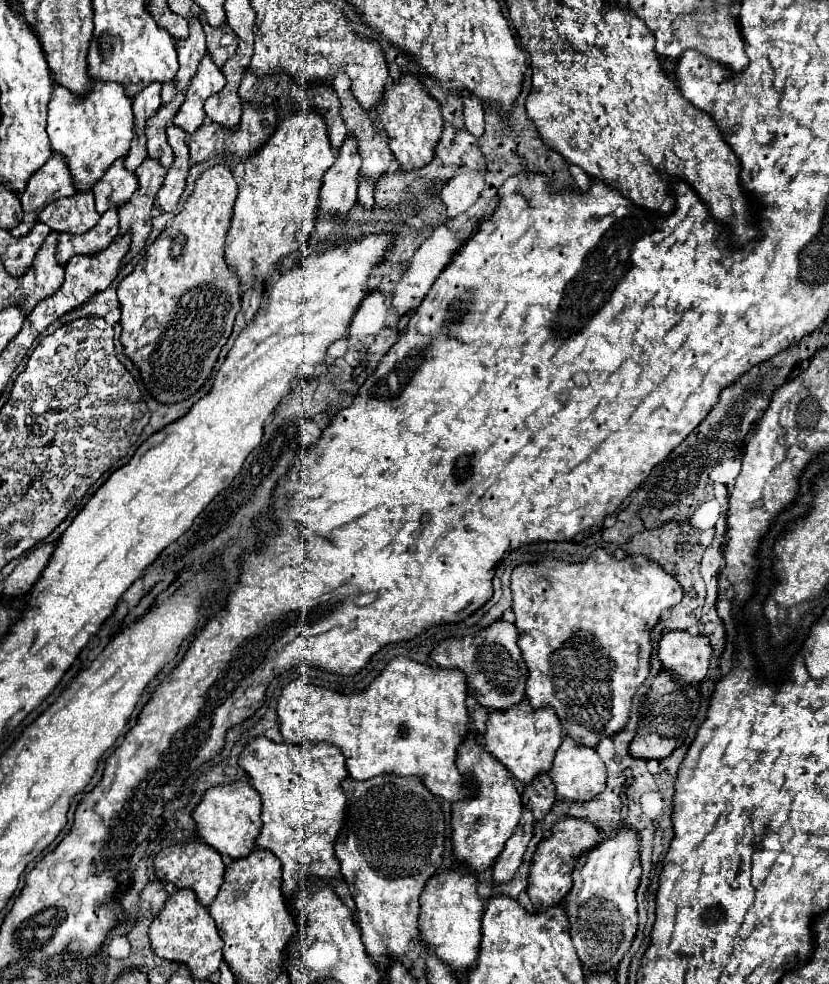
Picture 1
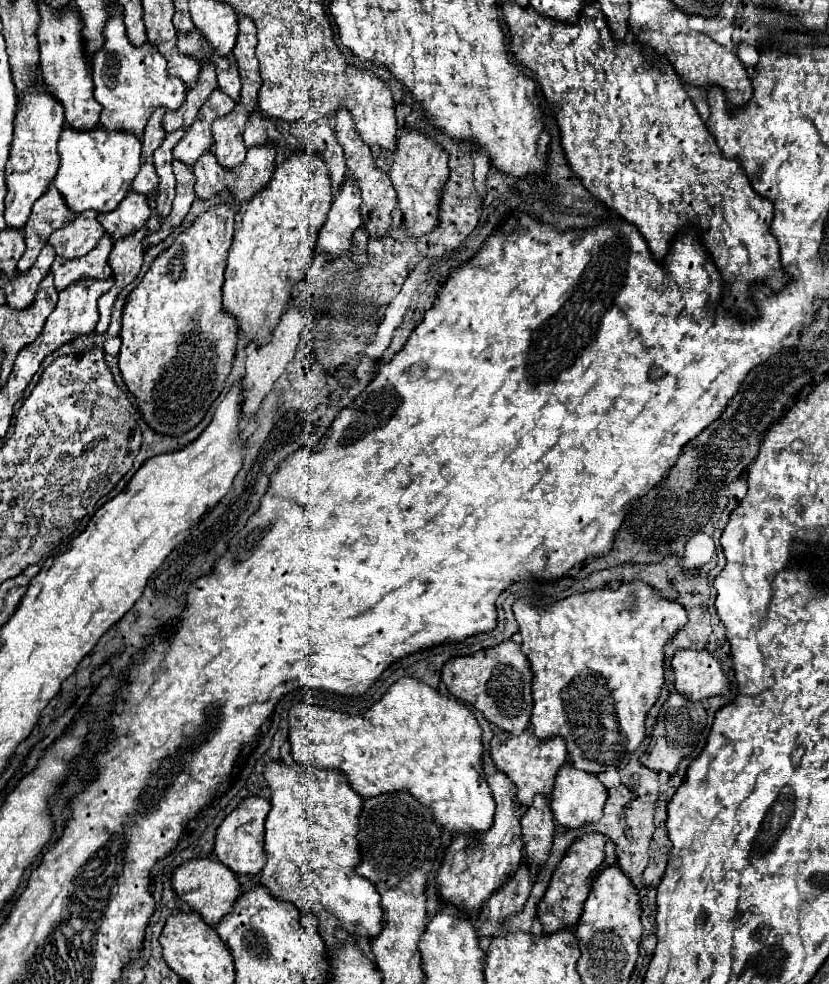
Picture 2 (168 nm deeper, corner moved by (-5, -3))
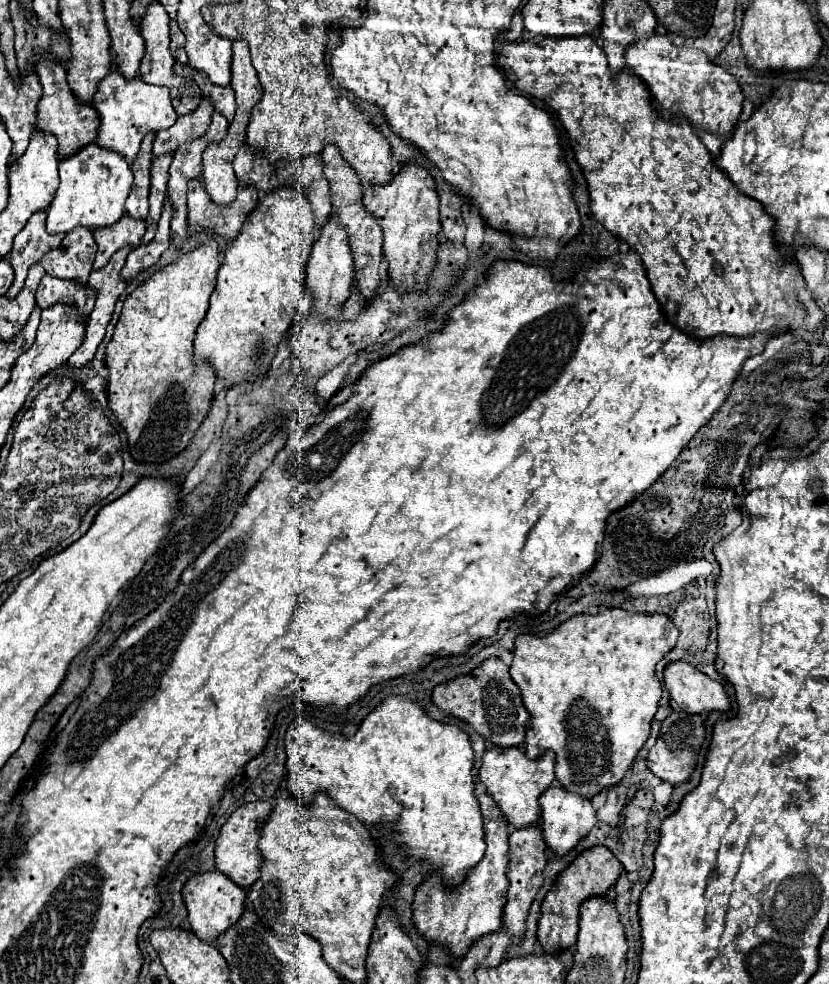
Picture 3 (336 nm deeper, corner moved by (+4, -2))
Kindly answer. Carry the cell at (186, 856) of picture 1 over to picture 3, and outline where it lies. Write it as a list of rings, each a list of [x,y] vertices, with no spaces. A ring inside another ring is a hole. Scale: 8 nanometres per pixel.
[[[206,871],[206,873],[192,875],[184,883],[182,897],[188,909],[188,921],[190,921],[192,933],[196,933],[206,943],[214,943],[214,939],[220,933],[224,933],[228,927],[232,927],[240,919],[244,911],[246,891],[236,883],[232,883],[232,879],[228,879],[220,871]]]

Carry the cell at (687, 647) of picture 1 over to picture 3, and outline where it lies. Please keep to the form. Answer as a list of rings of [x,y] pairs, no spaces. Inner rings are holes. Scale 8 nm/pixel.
[[[672,661],[664,669],[664,685],[670,699],[686,713],[728,711],[730,699],[724,687],[684,661]]]

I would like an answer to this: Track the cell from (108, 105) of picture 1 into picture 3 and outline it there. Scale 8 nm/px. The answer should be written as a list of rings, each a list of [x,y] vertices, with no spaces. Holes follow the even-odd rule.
[[[88,143],[74,155],[62,157],[58,161],[58,169],[60,185],[48,207],[48,233],[68,233],[76,225],[84,225],[88,229],[112,225],[126,213],[124,201],[130,193],[134,175],[128,161],[120,153],[108,151],[96,143]]]

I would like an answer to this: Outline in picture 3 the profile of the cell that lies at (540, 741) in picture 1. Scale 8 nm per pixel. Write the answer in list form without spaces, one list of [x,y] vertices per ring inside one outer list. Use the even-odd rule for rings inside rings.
[[[490,745],[484,751],[482,767],[480,767],[478,777],[486,785],[486,793],[492,795],[492,799],[504,811],[508,823],[514,829],[526,827],[526,825],[536,825],[536,821],[540,819],[538,797],[554,781],[554,753],[552,751],[544,751],[538,759],[530,761],[528,755],[524,753],[524,749],[520,749],[520,747],[498,749],[498,747]]]

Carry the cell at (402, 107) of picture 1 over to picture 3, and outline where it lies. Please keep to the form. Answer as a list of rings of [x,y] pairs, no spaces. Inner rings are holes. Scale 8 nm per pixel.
[[[408,161],[384,187],[366,187],[364,205],[378,217],[384,231],[384,255],[388,259],[388,273],[392,283],[404,291],[420,291],[430,277],[436,261],[436,247],[440,235],[438,191],[432,175],[416,161]]]

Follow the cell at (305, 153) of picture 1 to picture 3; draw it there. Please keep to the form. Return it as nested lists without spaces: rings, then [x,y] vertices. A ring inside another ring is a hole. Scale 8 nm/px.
[[[278,187],[260,199],[240,233],[224,251],[224,263],[218,271],[218,283],[210,297],[210,309],[200,323],[194,341],[194,359],[206,359],[214,367],[216,375],[226,381],[224,387],[232,387],[252,375],[268,375],[276,347],[284,337],[284,331],[290,327],[298,301],[304,295],[306,263],[314,243],[314,229],[316,223],[308,199],[300,191],[292,191],[292,187]]]

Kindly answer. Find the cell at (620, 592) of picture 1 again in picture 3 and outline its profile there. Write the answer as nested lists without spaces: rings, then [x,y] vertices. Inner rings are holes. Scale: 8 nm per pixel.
[[[602,607],[596,615],[588,615],[588,613],[574,615],[562,625],[558,625],[556,629],[552,629],[548,635],[518,635],[514,641],[516,647],[514,647],[514,661],[510,667],[510,675],[514,683],[520,687],[524,707],[530,713],[530,721],[526,727],[526,755],[530,759],[536,759],[536,755],[542,755],[546,749],[552,749],[556,753],[556,779],[568,791],[580,793],[584,797],[592,797],[604,787],[620,783],[626,771],[630,769],[636,753],[640,751],[640,747],[646,743],[650,735],[650,723],[656,715],[658,701],[662,697],[662,687],[660,687],[654,667],[674,647],[676,639],[678,639],[678,631],[676,631],[676,625],[672,625],[672,619],[668,619],[668,615],[640,615],[636,611],[626,611],[620,607]]]

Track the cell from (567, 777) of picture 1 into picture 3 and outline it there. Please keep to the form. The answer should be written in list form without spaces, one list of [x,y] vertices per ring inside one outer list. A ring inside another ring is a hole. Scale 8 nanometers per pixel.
[[[560,785],[548,787],[540,795],[538,803],[542,807],[542,833],[544,833],[546,845],[552,847],[552,851],[558,857],[566,855],[572,847],[576,847],[580,837],[584,837],[596,825],[596,811],[594,811],[590,799],[584,795],[576,795],[576,793],[564,789]]]

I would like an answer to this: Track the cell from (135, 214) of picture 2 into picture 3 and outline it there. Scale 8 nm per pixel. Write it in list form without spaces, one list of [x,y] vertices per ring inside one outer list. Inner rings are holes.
[[[128,213],[122,215],[112,227],[100,227],[100,231],[94,231],[94,239],[98,243],[94,269],[104,267],[122,245],[130,243],[132,247],[138,247],[144,231],[146,223],[140,219],[132,219]]]

